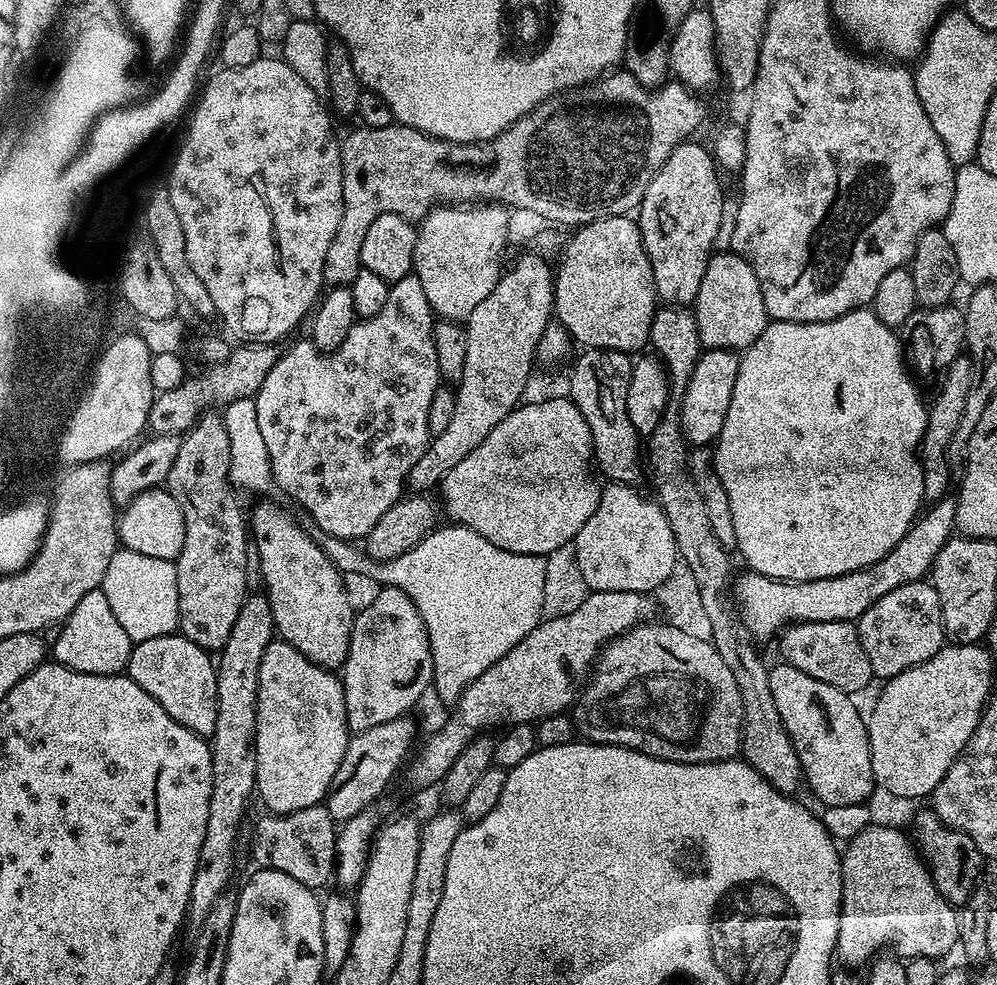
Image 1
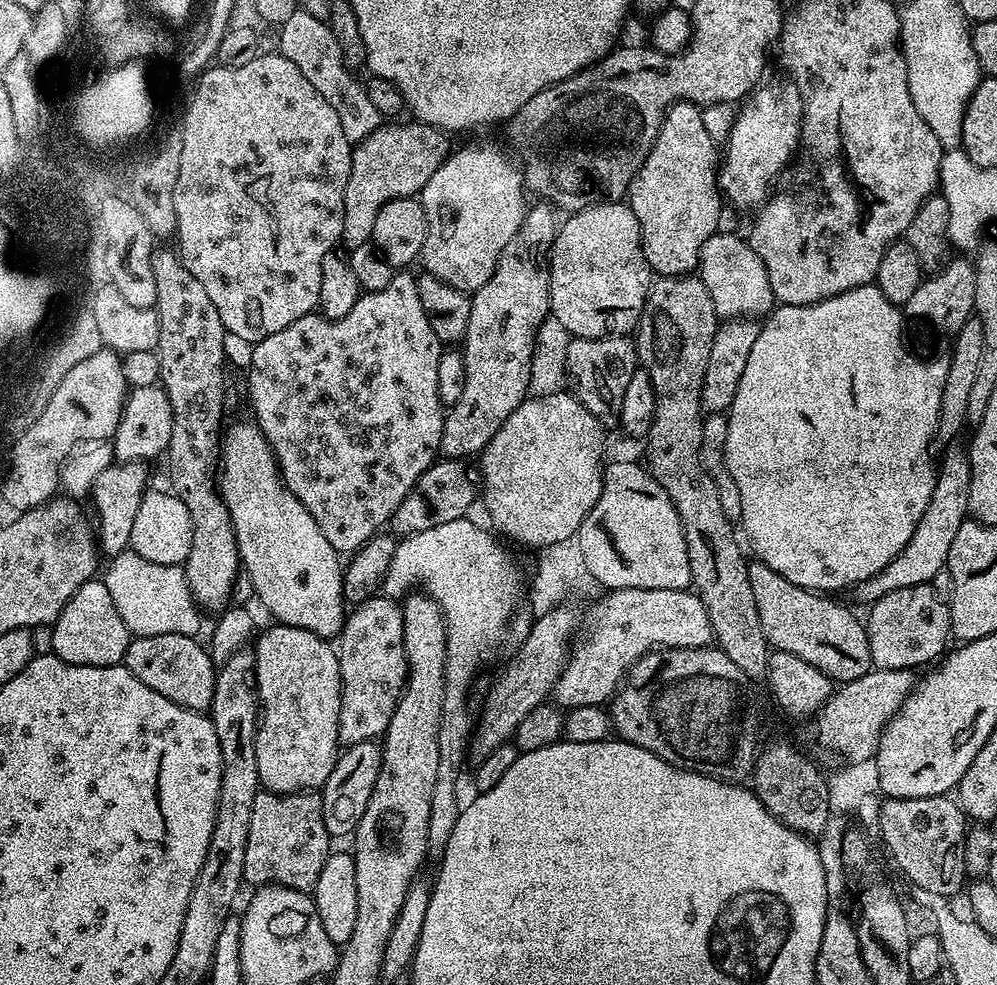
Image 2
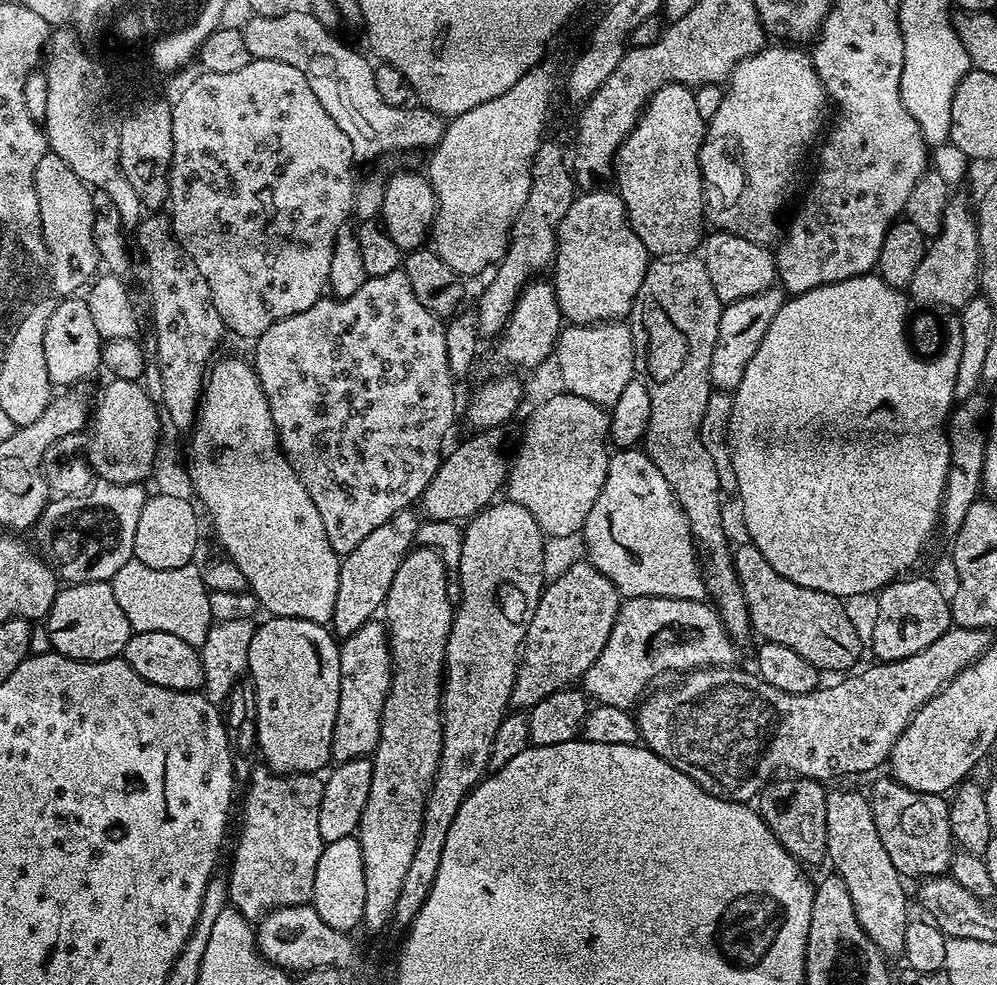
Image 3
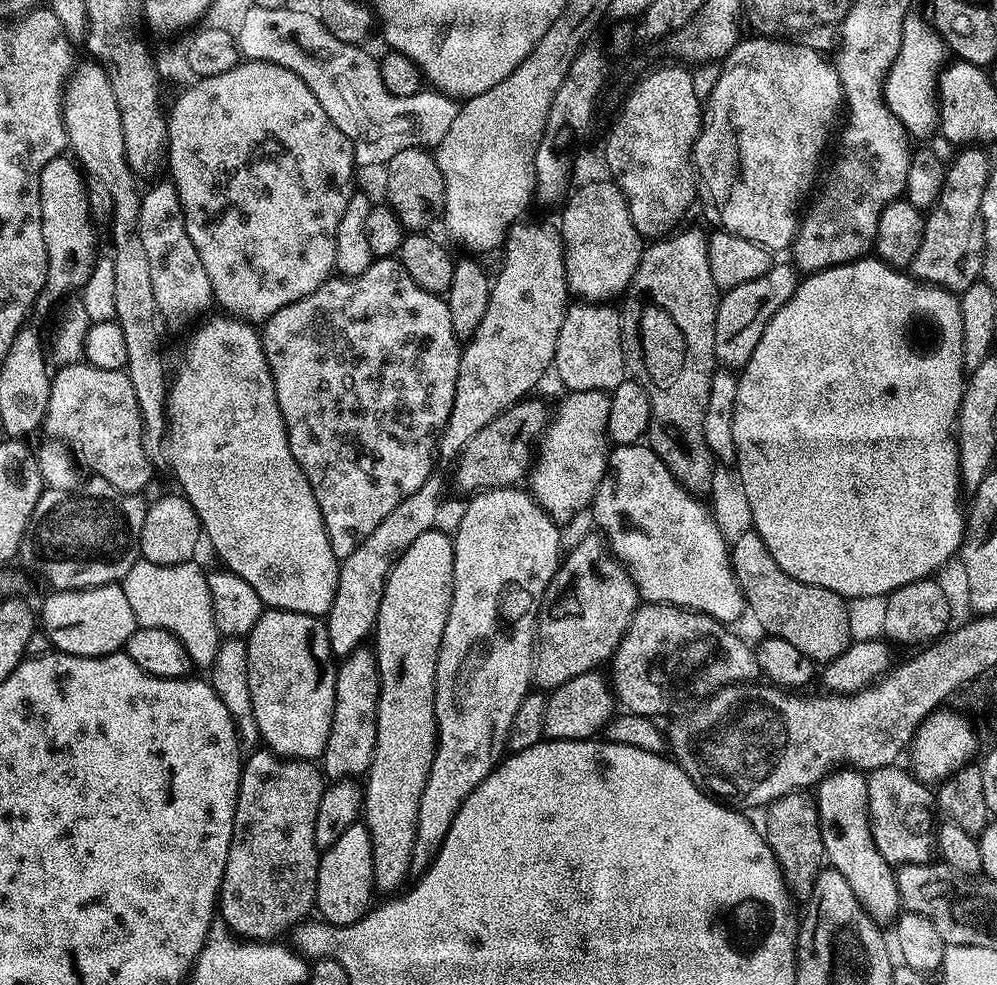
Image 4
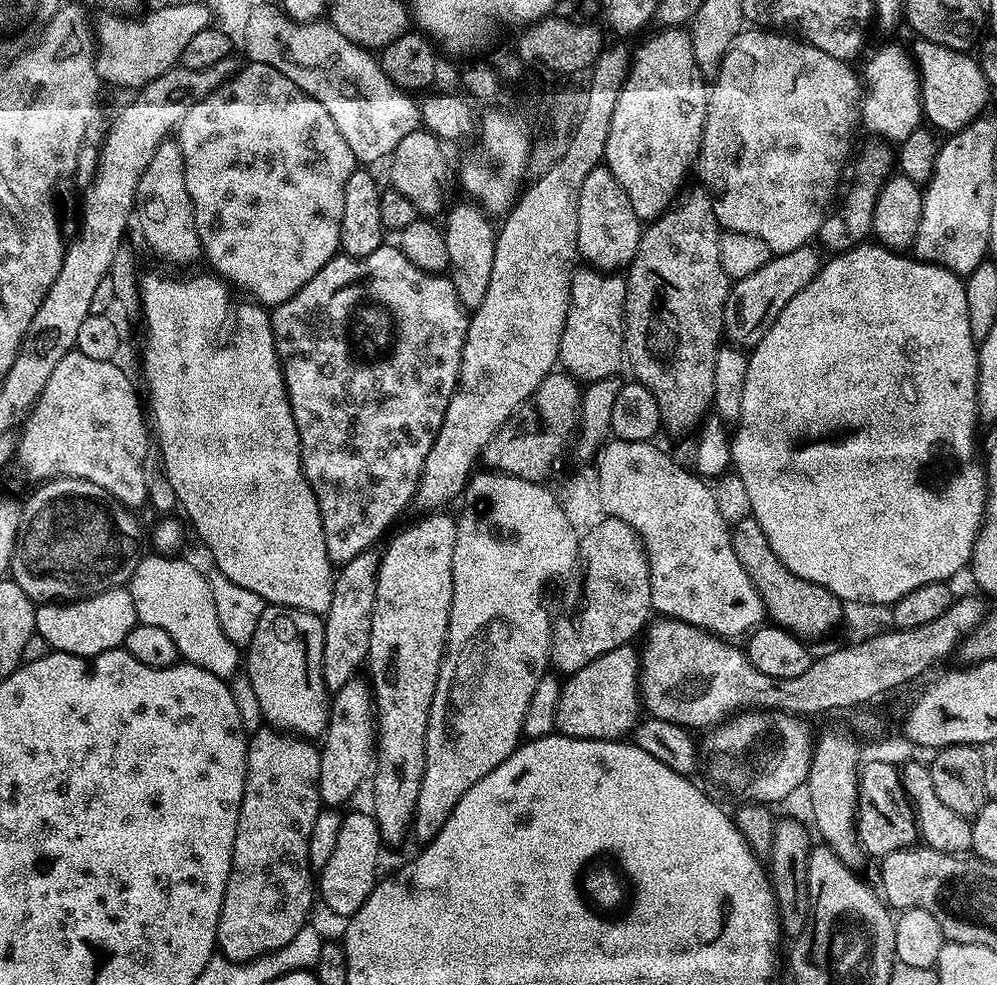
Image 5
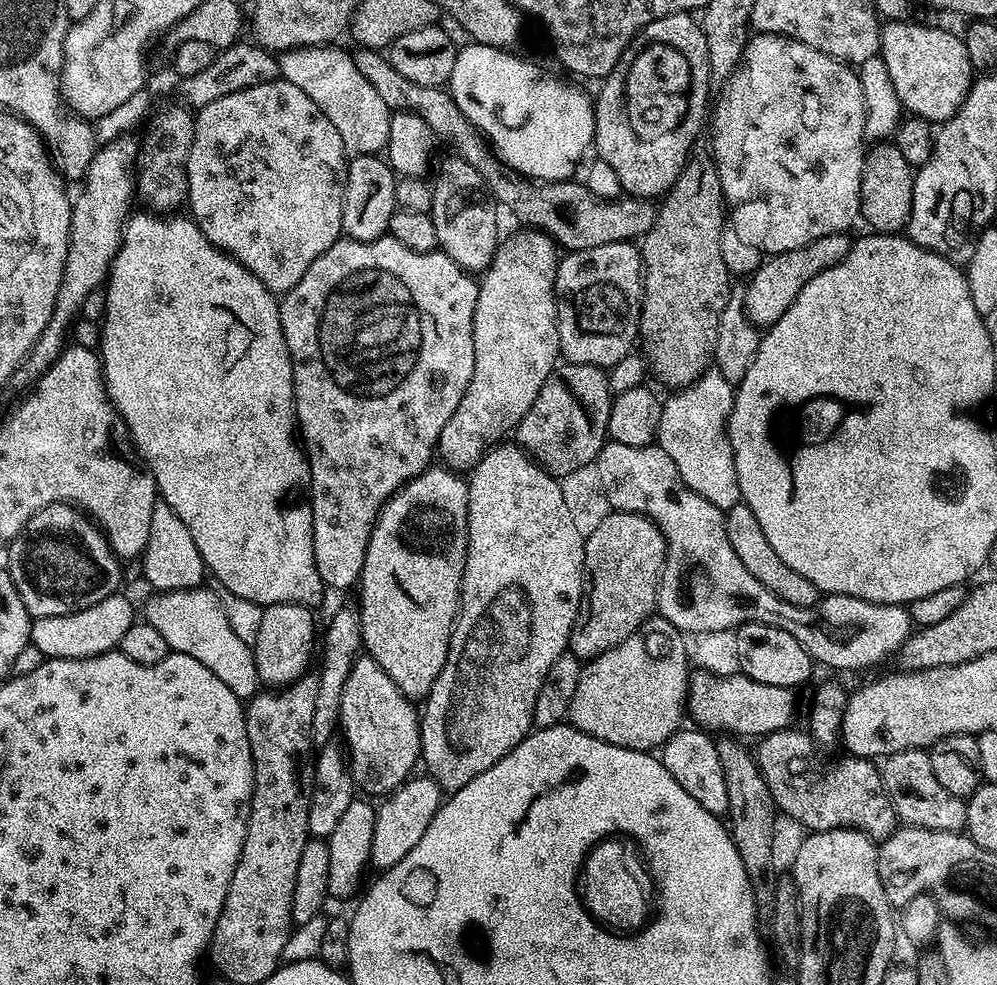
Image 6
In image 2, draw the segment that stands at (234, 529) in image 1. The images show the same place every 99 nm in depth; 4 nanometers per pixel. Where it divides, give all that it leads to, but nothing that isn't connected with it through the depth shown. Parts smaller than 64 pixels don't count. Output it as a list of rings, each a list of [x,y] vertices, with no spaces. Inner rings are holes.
[[[157,247],[152,254],[155,285],[158,299],[155,311],[158,318],[158,342],[155,354],[160,359],[160,384],[172,411],[172,429],[166,453],[168,476],[172,479],[171,491],[185,504],[193,522],[193,544],[189,556],[183,562],[186,582],[197,608],[205,613],[220,614],[229,607],[232,587],[236,575],[241,575],[240,551],[236,549],[236,535],[226,502],[220,496],[218,487],[218,461],[222,455],[222,425],[224,420],[224,340],[226,333],[214,302],[206,294],[202,282],[186,270],[184,261],[175,251]]]

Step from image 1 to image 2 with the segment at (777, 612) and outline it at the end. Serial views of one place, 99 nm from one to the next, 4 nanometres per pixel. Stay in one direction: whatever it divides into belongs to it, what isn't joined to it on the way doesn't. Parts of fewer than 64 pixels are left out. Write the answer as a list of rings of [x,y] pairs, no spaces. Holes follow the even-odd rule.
[[[948,442],[943,445],[944,457],[939,457],[934,494],[930,494],[930,502],[906,546],[891,560],[878,574],[866,578],[866,582],[857,584],[854,595],[871,606],[881,600],[886,594],[894,590],[902,590],[910,586],[932,584],[935,576],[945,571],[950,554],[950,545],[962,527],[962,522],[969,519],[968,499],[970,498],[970,478],[972,477],[972,463],[968,457],[968,448],[960,442]]]

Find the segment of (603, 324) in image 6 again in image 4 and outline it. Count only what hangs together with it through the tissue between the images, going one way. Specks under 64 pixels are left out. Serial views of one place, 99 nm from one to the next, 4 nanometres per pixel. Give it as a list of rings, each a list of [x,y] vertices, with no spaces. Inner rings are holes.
[[[572,302],[562,318],[562,330],[558,333],[558,346],[554,361],[554,373],[565,384],[568,392],[585,392],[598,390],[611,393],[626,379],[624,351],[622,350],[622,330],[620,329],[620,312],[612,309],[608,302]]]

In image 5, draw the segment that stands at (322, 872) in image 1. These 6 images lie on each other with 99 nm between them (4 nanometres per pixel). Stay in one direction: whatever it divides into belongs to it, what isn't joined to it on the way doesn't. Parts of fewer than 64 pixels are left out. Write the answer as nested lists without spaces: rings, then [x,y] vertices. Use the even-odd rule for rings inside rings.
[[[260,726],[248,736],[248,765],[246,766],[246,782],[242,794],[242,806],[238,814],[238,826],[234,838],[234,854],[232,855],[232,869],[230,878],[226,882],[226,894],[222,898],[222,910],[218,918],[218,930],[216,931],[216,947],[219,955],[225,960],[231,960],[234,964],[249,964],[260,956],[266,955],[273,948],[286,946],[298,930],[309,923],[308,911],[312,908],[312,896],[314,900],[314,872],[308,867],[308,851],[310,850],[310,830],[314,830],[314,822],[322,810],[320,802],[320,749],[311,739],[299,734],[293,734],[287,730],[281,730],[275,726]]]

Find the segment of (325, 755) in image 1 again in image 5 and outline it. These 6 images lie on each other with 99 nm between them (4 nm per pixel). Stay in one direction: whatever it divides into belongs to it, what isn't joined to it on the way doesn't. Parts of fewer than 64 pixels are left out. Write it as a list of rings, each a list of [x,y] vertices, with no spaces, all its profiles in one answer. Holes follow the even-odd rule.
[[[265,607],[262,619],[254,629],[254,638],[246,649],[246,682],[254,688],[261,706],[263,719],[269,725],[305,738],[320,738],[328,727],[330,693],[324,684],[322,654],[324,653],[324,622],[315,612],[303,612],[297,608]]]

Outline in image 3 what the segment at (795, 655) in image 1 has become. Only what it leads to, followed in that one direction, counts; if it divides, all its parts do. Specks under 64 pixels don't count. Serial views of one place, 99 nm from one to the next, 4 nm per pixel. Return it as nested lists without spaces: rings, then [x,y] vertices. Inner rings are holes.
[[[744,542],[741,548],[735,549],[734,563],[748,603],[752,632],[760,635],[761,641],[787,646],[789,650],[794,650],[794,654],[806,658],[806,662],[821,673],[844,674],[857,667],[860,632],[855,622],[844,613],[845,601],[841,597],[790,582],[790,578],[778,574],[778,570],[774,570],[774,566],[762,558],[762,550],[750,542]]]

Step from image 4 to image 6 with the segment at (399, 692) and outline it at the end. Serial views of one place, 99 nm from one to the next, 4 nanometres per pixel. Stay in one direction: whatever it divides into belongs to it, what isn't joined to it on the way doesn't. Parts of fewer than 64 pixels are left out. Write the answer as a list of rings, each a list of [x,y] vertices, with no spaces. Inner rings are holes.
[[[430,466],[421,476],[415,476],[408,481],[396,495],[388,499],[387,504],[380,510],[376,517],[376,525],[372,531],[372,537],[366,550],[364,559],[364,569],[358,581],[360,588],[360,608],[358,615],[360,618],[360,638],[362,648],[367,655],[371,656],[386,674],[390,674],[390,682],[402,690],[402,694],[413,702],[420,702],[428,695],[428,691],[434,686],[438,674],[448,657],[448,644],[452,640],[452,626],[456,622],[458,615],[458,605],[460,602],[460,579],[464,573],[464,563],[468,553],[468,486],[463,475],[457,474],[443,466]]]

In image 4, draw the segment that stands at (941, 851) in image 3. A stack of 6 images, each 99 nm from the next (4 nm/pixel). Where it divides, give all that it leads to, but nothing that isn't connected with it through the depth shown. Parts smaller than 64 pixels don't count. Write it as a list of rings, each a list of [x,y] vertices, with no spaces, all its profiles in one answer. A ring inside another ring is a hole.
[[[888,764],[885,768],[873,768],[867,773],[868,817],[874,846],[878,846],[878,854],[882,854],[890,865],[926,864],[934,856],[934,792],[907,767],[900,767]]]

